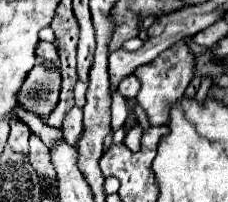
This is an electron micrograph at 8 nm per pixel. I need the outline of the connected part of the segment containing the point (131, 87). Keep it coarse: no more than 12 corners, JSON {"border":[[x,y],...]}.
{"border":[[129,75],[119,83],[123,97],[135,97],[139,81]]}

